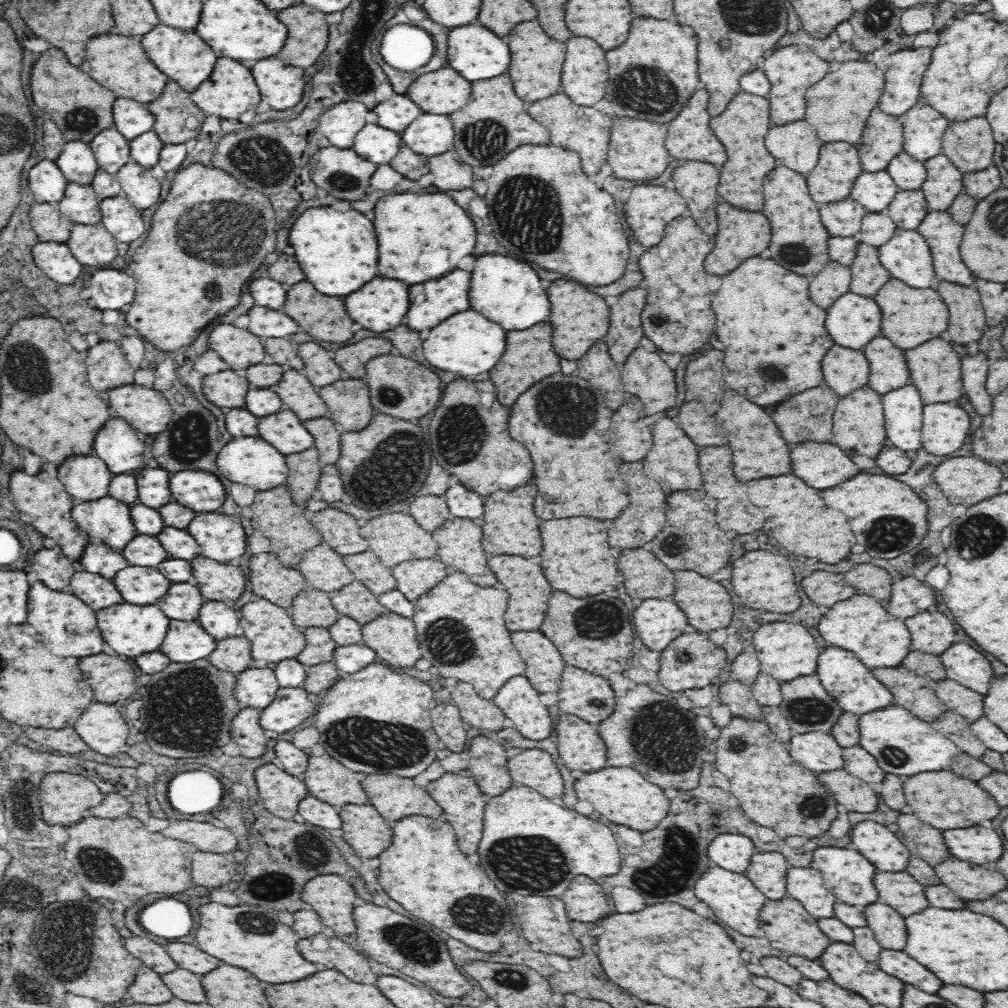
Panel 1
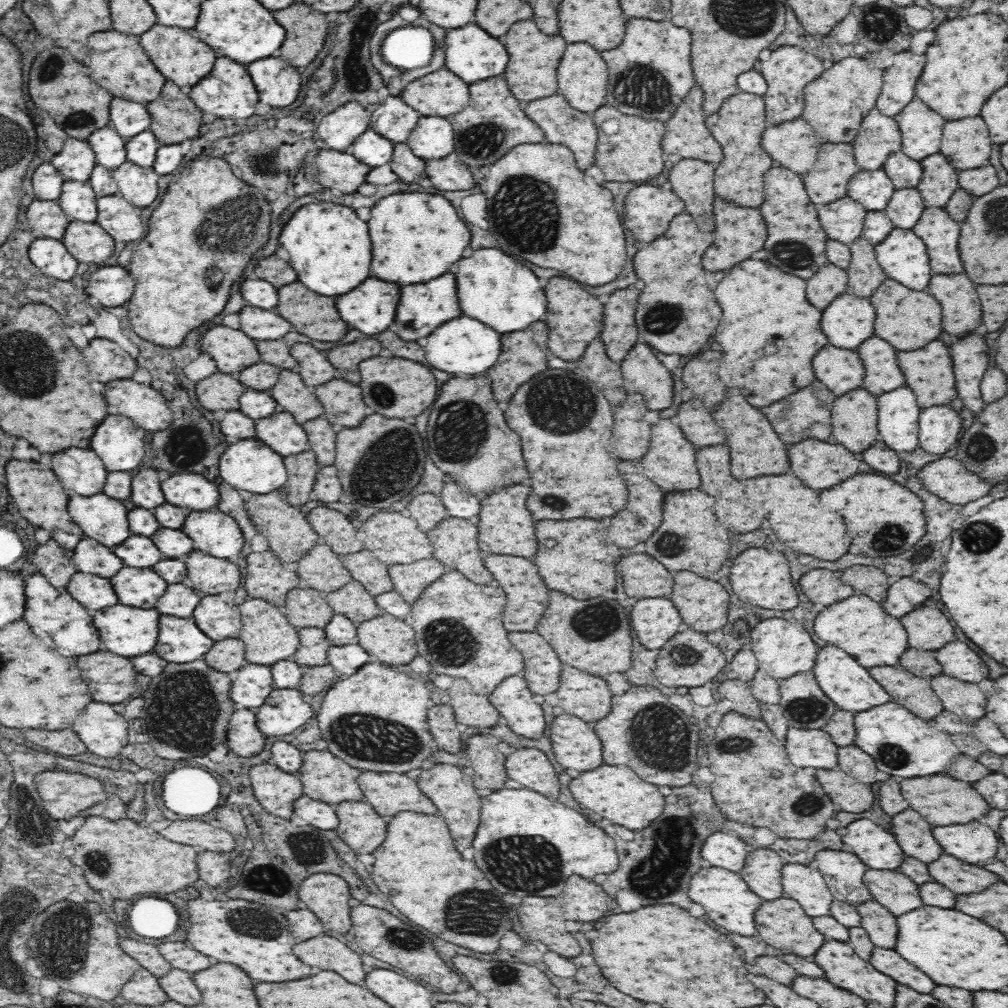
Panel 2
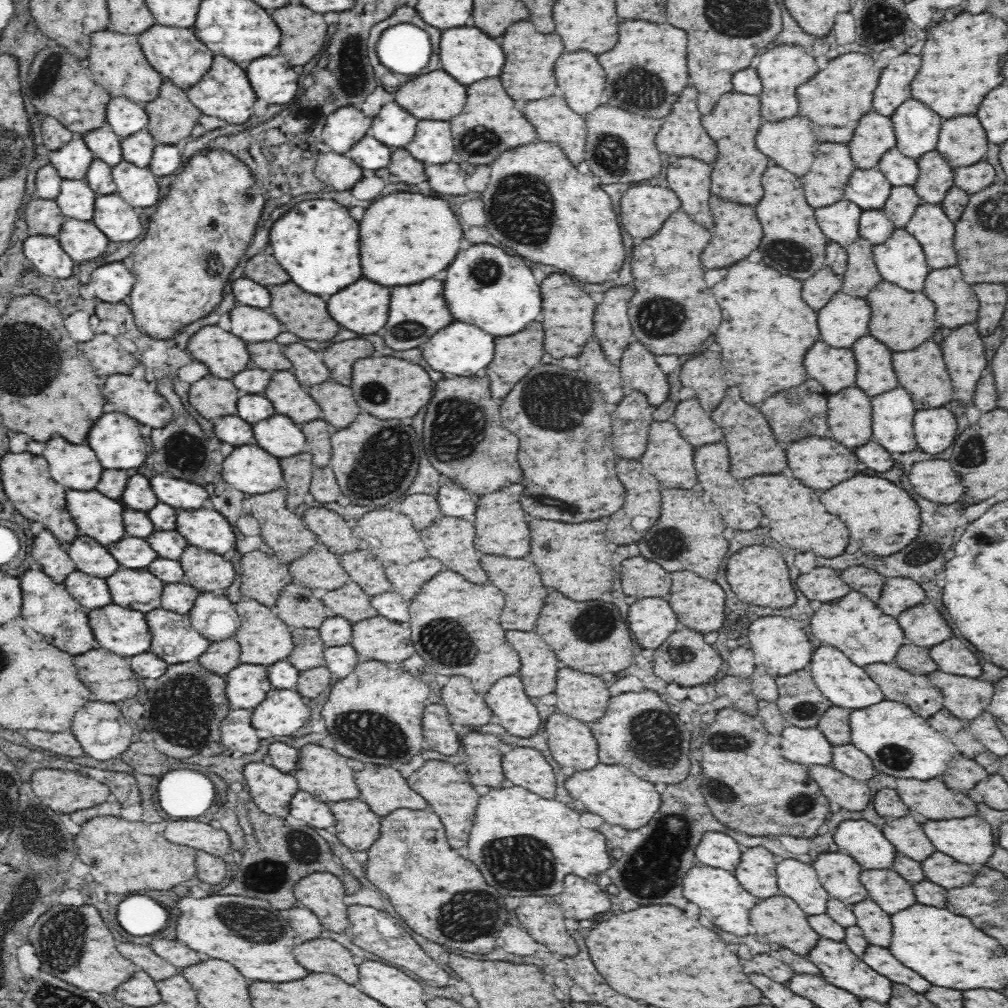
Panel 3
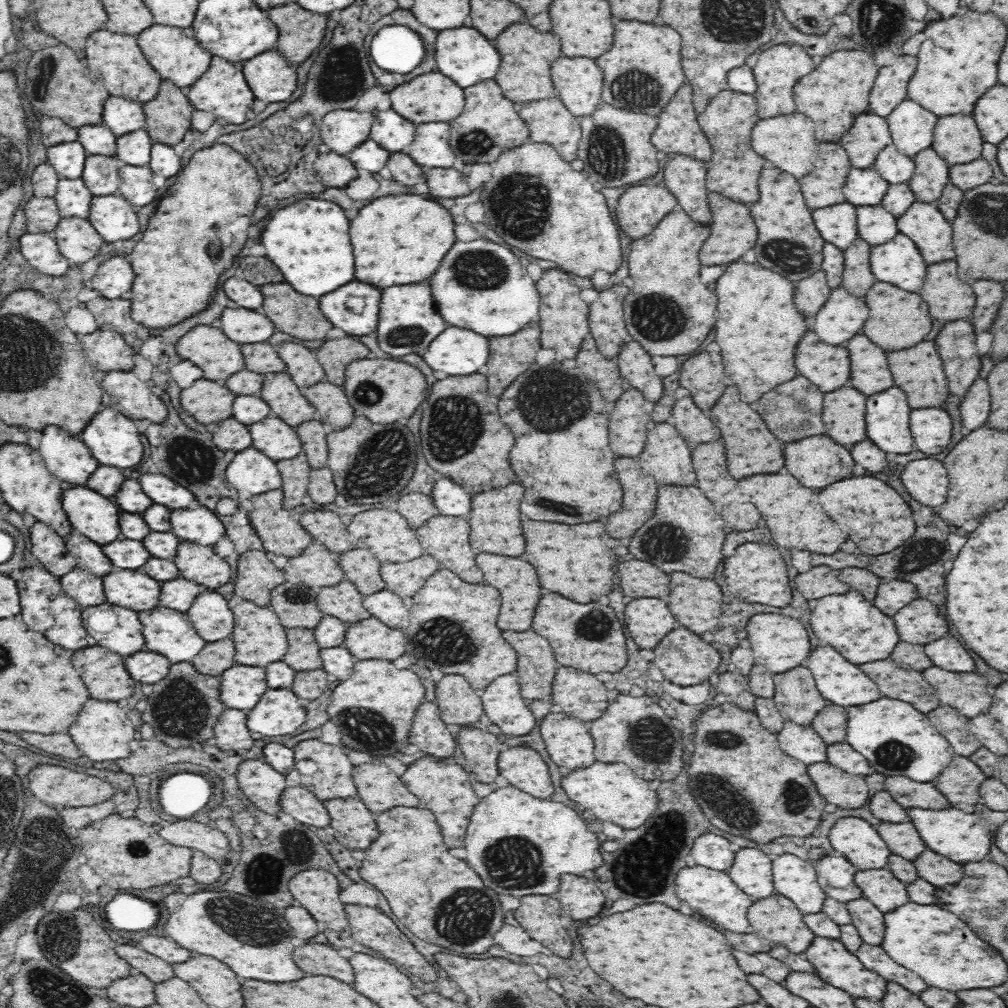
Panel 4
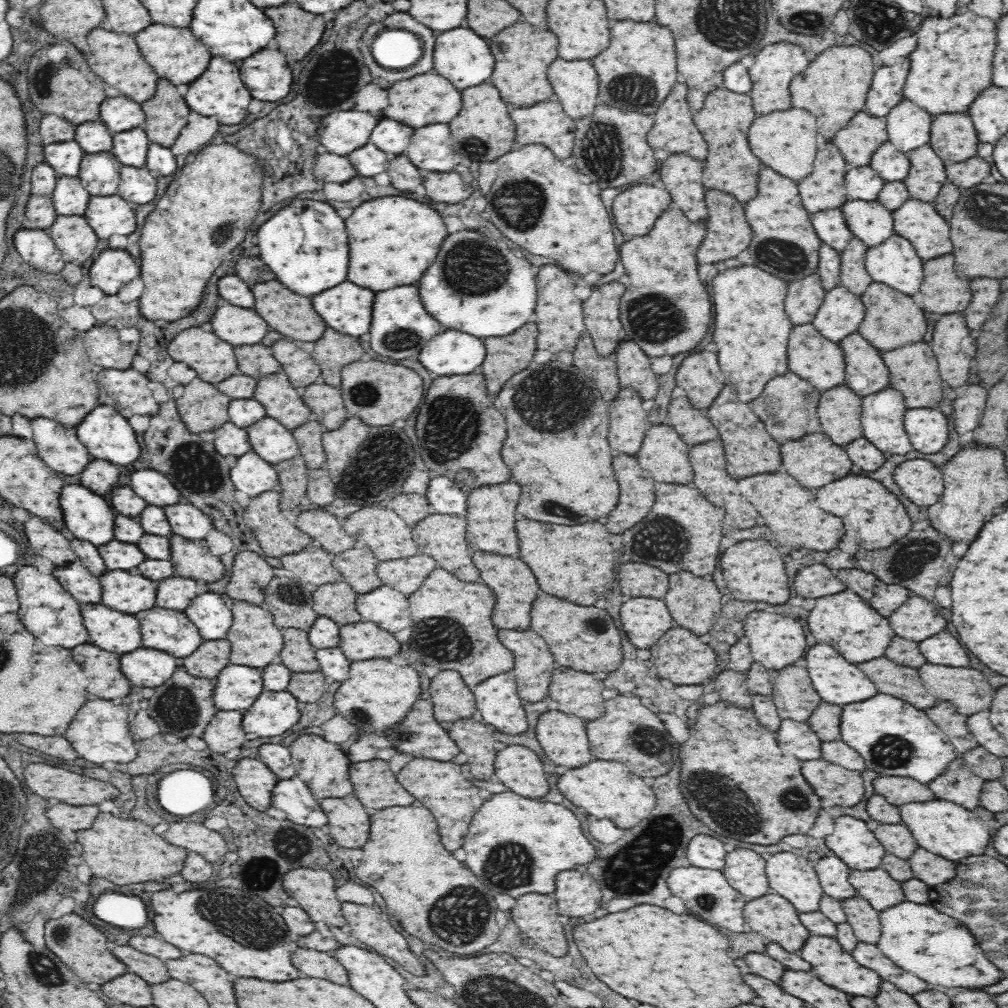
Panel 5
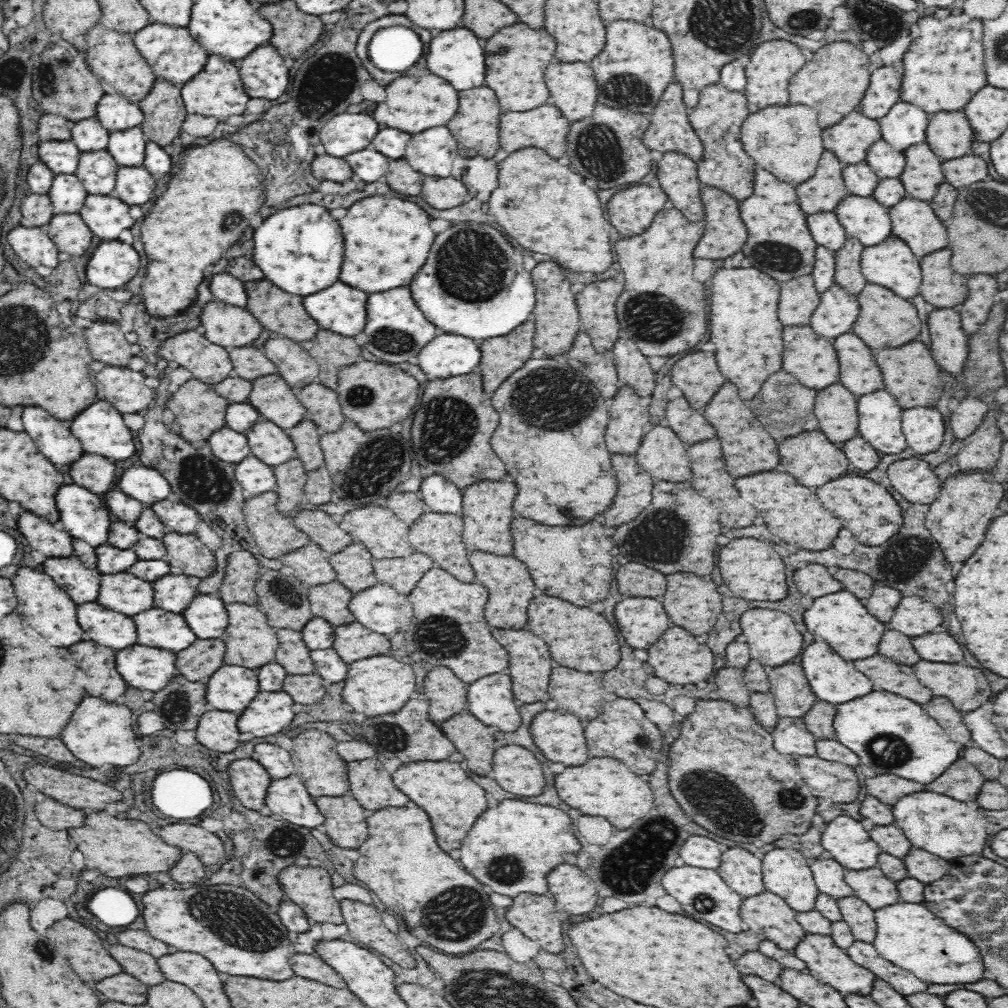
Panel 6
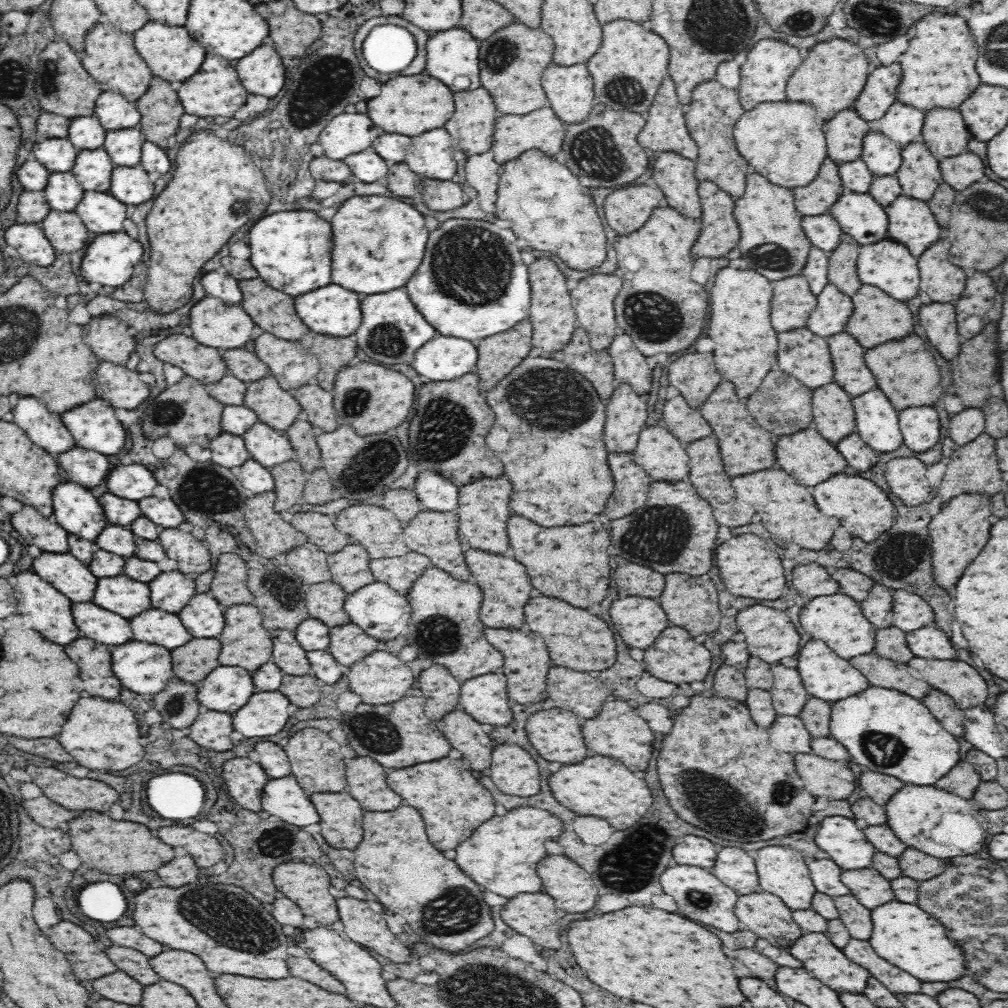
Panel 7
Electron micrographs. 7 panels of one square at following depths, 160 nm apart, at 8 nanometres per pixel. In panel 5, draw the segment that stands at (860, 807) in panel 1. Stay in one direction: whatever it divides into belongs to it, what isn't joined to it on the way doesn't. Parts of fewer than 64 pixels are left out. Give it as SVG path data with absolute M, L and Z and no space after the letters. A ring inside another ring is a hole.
M823 758L802 762L802 772L820 797L822 808L856 806L864 796L864 782L858 771L848 770Z

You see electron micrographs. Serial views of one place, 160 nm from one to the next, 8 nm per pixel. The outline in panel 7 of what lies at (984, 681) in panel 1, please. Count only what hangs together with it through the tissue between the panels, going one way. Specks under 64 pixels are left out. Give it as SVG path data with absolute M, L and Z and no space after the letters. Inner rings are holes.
M924 626L914 632L906 633L906 640L910 650L920 658L936 658L936 660L954 660L958 658L956 648L944 636L944 632Z

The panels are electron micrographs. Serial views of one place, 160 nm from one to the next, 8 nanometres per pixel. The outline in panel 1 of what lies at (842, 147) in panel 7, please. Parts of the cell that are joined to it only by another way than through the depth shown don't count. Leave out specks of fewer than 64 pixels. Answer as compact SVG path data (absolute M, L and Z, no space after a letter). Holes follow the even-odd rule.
M872 110L868 118L868 134L860 144L863 170L869 173L886 171L889 162L903 151L904 136L898 118Z

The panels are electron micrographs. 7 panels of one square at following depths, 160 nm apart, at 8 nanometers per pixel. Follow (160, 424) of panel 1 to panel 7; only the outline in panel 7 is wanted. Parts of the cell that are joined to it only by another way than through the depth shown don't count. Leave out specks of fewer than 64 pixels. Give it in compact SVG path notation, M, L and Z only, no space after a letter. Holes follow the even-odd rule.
M100 361L96 370L100 384L100 398L111 402L112 406L124 410L136 410L144 401L151 398L151 389L140 380L137 371L113 362Z

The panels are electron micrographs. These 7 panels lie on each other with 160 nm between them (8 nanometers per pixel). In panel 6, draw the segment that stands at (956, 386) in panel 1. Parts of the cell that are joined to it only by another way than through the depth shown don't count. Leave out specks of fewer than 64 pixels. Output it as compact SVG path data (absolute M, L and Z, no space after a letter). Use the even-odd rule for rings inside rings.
M910 342L902 348L886 348L876 354L876 360L880 362L880 368L884 370L886 390L892 392L898 401L904 401L900 402L900 406L904 406L904 408L912 408L912 406L930 406L932 408L932 406L936 406L943 388L940 384L940 376L936 376L940 370L938 370L936 362L932 360L926 344Z

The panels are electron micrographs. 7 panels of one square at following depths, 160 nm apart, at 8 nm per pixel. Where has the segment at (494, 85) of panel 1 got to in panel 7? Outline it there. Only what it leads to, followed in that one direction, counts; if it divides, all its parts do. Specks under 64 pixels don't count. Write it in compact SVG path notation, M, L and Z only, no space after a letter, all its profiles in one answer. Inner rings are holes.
M478 88L456 94L456 114L446 124L456 150L467 157L491 150L498 110L488 90Z

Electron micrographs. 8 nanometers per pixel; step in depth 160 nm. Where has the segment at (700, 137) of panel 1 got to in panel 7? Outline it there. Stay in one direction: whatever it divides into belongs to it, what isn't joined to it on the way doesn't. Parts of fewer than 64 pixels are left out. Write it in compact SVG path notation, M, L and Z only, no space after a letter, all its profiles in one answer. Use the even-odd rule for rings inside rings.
M666 80L664 86L660 86L656 102L648 110L646 126L640 134L640 144L650 148L650 151L672 150L692 160L698 158L698 146L686 126L684 110L678 102L676 84L672 80Z

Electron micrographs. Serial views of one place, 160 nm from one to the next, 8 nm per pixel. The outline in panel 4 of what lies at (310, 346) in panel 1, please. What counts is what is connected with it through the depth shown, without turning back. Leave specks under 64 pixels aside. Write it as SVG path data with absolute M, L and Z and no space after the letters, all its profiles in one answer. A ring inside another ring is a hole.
M286 342L280 346L278 354L288 364L288 372L292 374L294 382L300 386L300 389L324 380L324 370L322 370L322 366L318 362L318 354L314 350L308 350L294 342Z

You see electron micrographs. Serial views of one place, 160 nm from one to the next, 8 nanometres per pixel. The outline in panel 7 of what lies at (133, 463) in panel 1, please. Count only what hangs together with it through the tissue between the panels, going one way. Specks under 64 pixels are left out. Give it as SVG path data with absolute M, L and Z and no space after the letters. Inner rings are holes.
M94 400L64 414L64 424L74 434L76 444L86 450L96 450L106 456L120 454L126 444L126 432L116 420L111 402Z

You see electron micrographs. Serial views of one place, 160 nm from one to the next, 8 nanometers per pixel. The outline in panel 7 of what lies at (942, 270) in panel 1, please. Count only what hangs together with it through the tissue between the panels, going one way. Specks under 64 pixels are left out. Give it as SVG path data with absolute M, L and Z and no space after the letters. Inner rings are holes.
M903 194L896 198L892 204L885 207L889 218L889 238L892 238L893 241L898 240L898 242L902 242L902 244L908 247L908 250L912 250L912 256L916 256L916 258L942 238L942 228L938 226L936 218L930 212L926 202Z

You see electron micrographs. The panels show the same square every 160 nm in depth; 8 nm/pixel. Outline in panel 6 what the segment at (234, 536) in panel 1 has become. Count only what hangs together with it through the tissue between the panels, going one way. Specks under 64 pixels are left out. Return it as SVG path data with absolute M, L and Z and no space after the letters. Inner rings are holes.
M166 499L152 508L160 516L160 521L164 522L167 533L194 535L198 524L203 520L194 508L183 502L176 503Z

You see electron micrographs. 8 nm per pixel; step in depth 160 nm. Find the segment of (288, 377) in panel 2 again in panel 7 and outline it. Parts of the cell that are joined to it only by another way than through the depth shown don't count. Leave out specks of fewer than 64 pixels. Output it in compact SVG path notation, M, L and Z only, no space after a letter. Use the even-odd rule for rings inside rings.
M272 376L252 381L248 385L244 404L254 410L260 422L281 432L304 417L302 405L296 396L284 390Z

